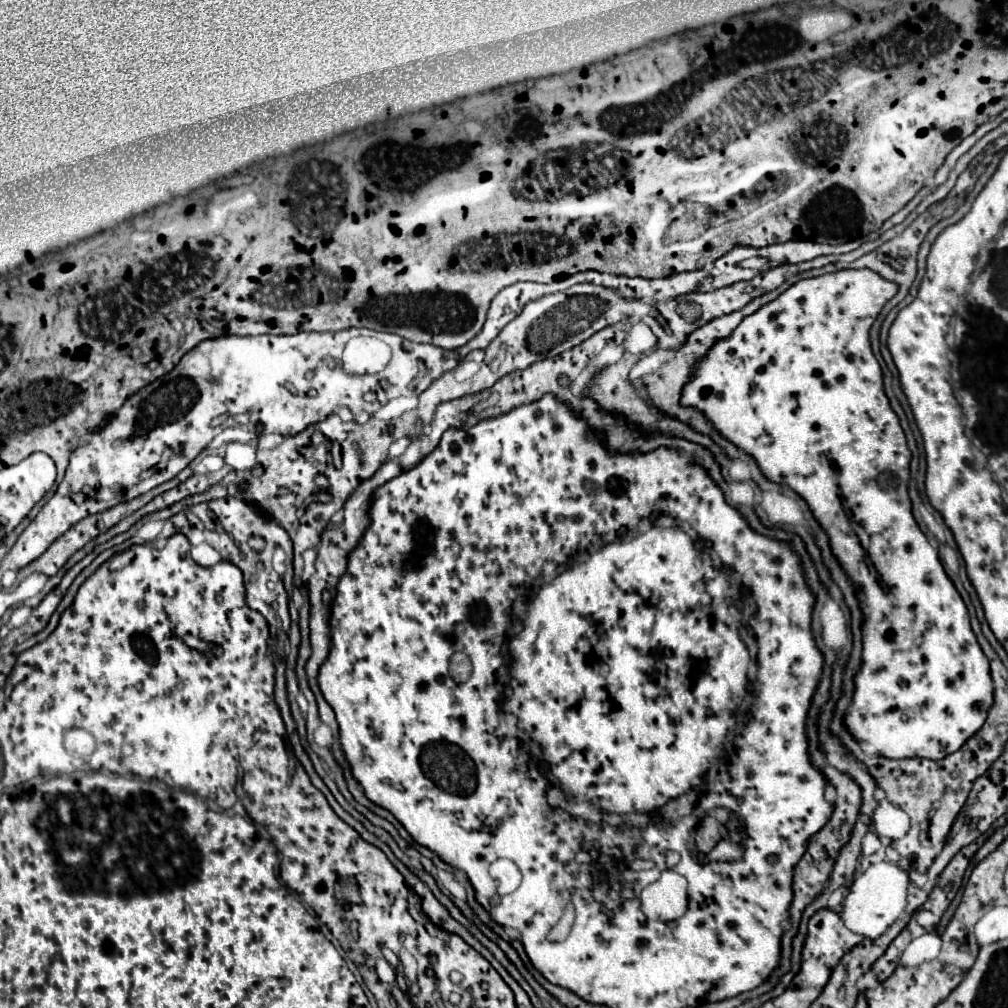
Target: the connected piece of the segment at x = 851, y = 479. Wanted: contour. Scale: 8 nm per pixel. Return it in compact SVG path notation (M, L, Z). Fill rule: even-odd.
M867 268L841 270L841 272L819 276L819 278L799 280L789 290L785 290L777 300L765 304L765 308L761 308L753 316L747 316L737 326L733 336L729 336L729 340L721 340L709 350L709 356L705 356L705 360L701 360L701 364L697 364L695 378L685 386L685 392L681 396L681 404L695 406L697 410L703 410L707 414L707 418L715 424L715 428L727 440L731 440L733 444L737 444L741 450L745 450L747 454L751 454L757 460L759 468L763 470L763 474L769 480L779 482L779 484L787 484L791 490L795 490L799 496L803 496L807 500L815 518L825 526L825 530L829 534L833 554L843 564L843 570L847 572L849 580L859 586L859 600L861 600L864 616L862 625L863 664L861 664L859 674L855 676L855 694L853 694L851 708L845 716L845 724L847 724L849 732L853 732L853 736L859 742L867 744L869 750L873 750L879 756L889 756L889 758L915 758L915 756L919 756L919 758L929 758L929 760L941 760L941 758L957 752L985 724L987 712L993 706L993 680L991 680L991 672L989 672L989 660L983 654L983 650L981 650L981 646L971 630L967 606L965 606L963 598L959 596L959 592L955 590L949 576L945 574L941 560L937 556L937 550L927 542L927 538L923 536L923 532L919 530L919 526L911 514L911 500L907 496L911 452L907 448L903 428L899 426L899 418L891 410L889 400L883 392L883 374L881 374L881 368L879 368L879 364L871 352L871 344L869 344L869 328L875 322L877 314L881 312L883 304L887 300L891 300L895 296L895 292L897 292L897 284L893 284L889 280L881 280L881 276L877 276L875 272L869 272ZM845 508L847 508L849 516L853 516L853 520L859 526L863 526L871 538L871 546L867 550L867 556L873 560L873 568L877 570L875 576L871 574L869 558L865 556L865 550L861 548L861 542L851 528L851 522L847 518ZM911 626L917 628L917 634L911 632Z

